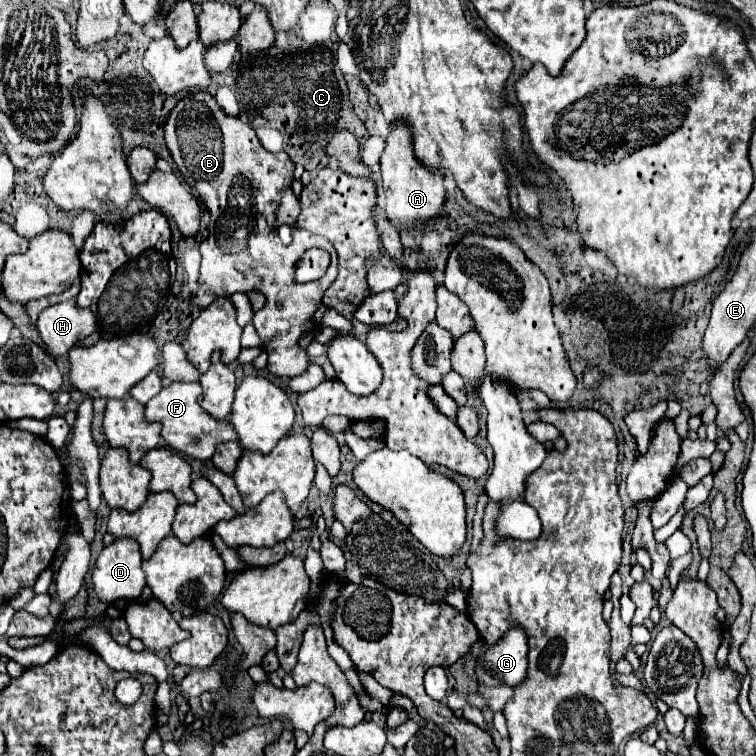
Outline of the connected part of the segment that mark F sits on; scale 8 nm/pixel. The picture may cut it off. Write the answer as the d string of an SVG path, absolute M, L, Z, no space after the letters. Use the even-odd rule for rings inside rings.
M169 383L161 389L159 395L147 401L145 405L145 419L161 423L161 437L165 445L181 455L207 461L215 453L215 447L223 441L237 441L237 433L227 421L217 421L211 415L207 415L199 403L197 397L201 395L199 383Z

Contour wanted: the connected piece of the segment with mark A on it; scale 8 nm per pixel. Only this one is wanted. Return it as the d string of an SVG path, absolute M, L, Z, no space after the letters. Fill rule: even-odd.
M397 121L389 127L389 137L381 155L381 185L383 185L383 203L385 213L395 229L417 227L423 221L437 217L445 203L445 185L439 171L431 171L417 163L413 155L413 135L405 121Z

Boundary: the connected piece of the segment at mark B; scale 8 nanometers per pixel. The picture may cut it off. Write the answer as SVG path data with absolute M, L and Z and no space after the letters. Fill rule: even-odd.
M189 91L179 99L167 117L163 133L165 145L179 173L211 215L209 231L213 235L201 243L199 289L189 299L191 305L205 309L215 301L215 297L229 297L235 291L261 291L267 301L263 309L253 315L253 325L267 349L269 371L279 377L305 373L309 357L299 345L299 337L305 331L321 327L321 317L327 311L321 297L337 277L337 253L331 251L331 265L323 279L311 283L297 283L295 267L287 259L281 259L275 221L281 197L294 180L293 161L285 151L271 153L263 149L253 125L221 111L215 97L207 91ZM237 231L247 235L245 249L225 251L217 241L217 233L225 235ZM285 261L287 265L283 265ZM315 317L317 321L313 321Z

